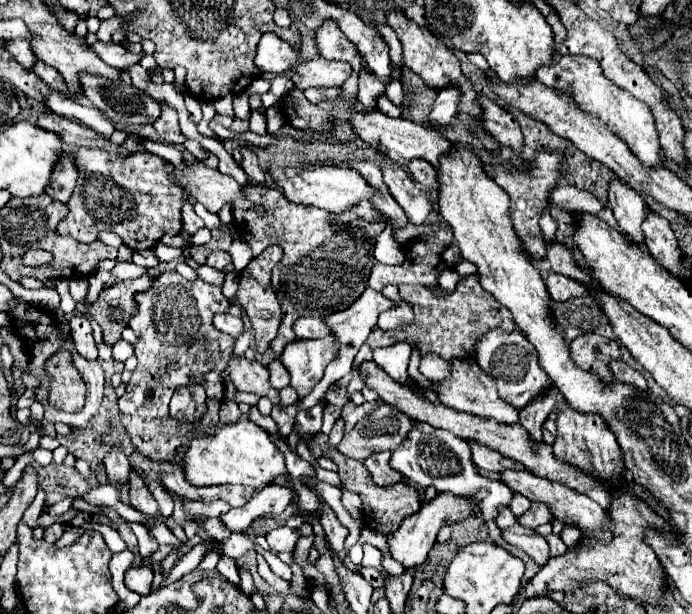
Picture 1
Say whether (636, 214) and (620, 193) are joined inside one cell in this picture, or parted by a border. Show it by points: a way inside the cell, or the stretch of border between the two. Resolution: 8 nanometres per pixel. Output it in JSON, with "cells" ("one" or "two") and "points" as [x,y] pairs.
{"cells":"one","points":[[627,204]]}

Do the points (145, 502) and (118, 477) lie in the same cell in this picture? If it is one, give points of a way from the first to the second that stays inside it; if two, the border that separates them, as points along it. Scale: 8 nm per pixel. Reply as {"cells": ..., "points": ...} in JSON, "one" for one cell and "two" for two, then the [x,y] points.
{"cells":"two","points":[[131,505],[131,502],[129,501],[129,491],[131,490],[131,485],[129,485],[129,475],[133,472]]}

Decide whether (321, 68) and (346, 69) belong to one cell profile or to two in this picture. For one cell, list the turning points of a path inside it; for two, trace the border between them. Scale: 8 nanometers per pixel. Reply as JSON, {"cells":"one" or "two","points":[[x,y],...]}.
{"cells":"one","points":[[334,66]]}

